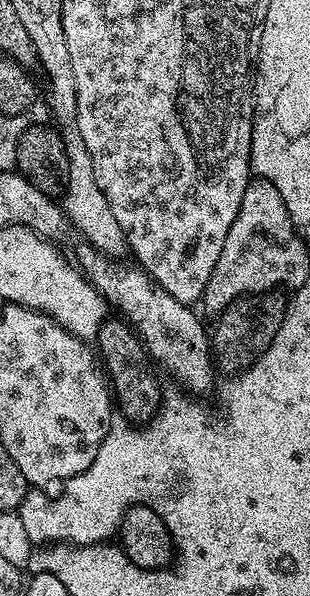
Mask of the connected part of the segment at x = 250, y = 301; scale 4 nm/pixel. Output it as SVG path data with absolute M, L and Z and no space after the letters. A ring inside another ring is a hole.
M278 291L244 296L218 313L216 320L219 321L216 322L215 332L213 328L209 339L213 349L213 360L220 373L241 374L247 368L252 368L257 358L261 358L261 354L269 350L285 311L285 300L279 296L282 295Z

